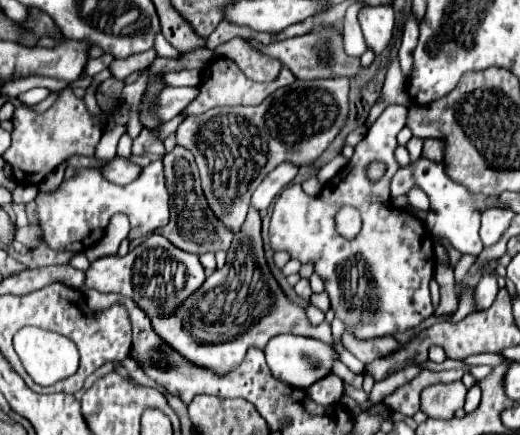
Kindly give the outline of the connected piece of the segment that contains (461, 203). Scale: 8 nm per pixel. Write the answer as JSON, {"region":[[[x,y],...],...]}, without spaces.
{"region":[[[421,156],[415,162],[399,168],[399,172],[391,180],[391,196],[397,198],[401,194],[407,194],[415,186],[421,188],[429,196],[429,202],[431,202],[431,208],[429,208],[427,218],[425,218],[427,230],[435,238],[449,240],[451,246],[455,250],[459,250],[461,254],[479,256],[479,252],[483,250],[483,242],[479,238],[479,226],[481,226],[483,208],[481,208],[481,202],[477,200],[477,196],[473,192],[469,192],[463,184],[449,178],[445,162],[433,162],[433,160],[425,158],[425,156]]]}

